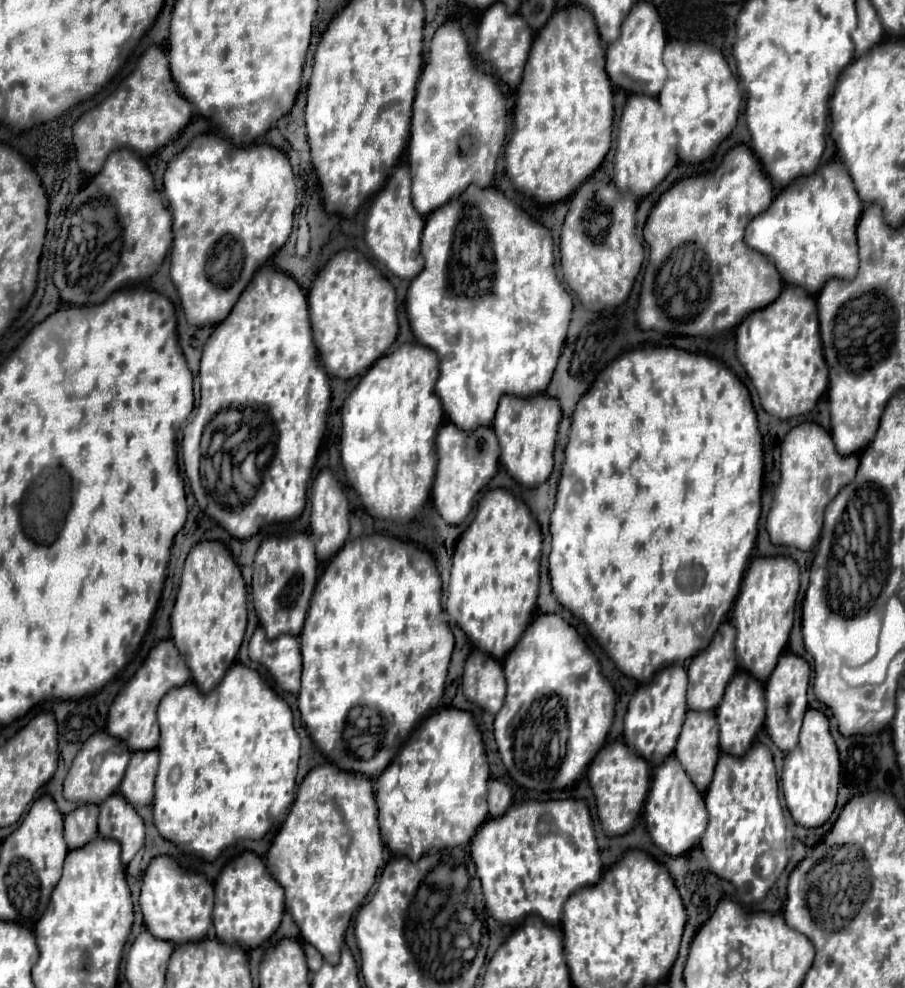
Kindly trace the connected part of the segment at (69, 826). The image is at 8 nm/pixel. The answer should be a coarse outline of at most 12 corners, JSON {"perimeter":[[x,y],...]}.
{"perimeter":[[82,804],[64,816],[68,848],[98,836],[98,804]]}

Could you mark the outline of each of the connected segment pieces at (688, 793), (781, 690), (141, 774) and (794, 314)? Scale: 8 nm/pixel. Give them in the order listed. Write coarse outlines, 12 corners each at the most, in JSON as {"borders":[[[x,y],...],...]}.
{"borders":[[[674,756],[644,806],[654,844],[678,856],[700,844],[706,804]],[[780,656],[766,688],[766,730],[782,752],[798,744],[808,662]],[[158,750],[134,752],[120,784],[134,806],[152,804]],[[784,286],[736,328],[766,412],[828,389],[814,296]]]}

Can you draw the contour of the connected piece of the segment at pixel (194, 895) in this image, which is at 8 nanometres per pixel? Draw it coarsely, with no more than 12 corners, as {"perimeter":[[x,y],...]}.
{"perimeter":[[172,856],[152,858],[140,908],[156,938],[202,940],[214,886]]}

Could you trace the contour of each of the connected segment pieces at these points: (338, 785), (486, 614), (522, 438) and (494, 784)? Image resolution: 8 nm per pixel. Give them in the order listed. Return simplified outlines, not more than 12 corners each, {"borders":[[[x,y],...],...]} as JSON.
{"borders":[[[312,768],[266,854],[338,962],[382,862],[370,778]],[[504,488],[456,542],[446,612],[504,658],[536,612],[542,532]],[[504,394],[492,422],[504,468],[534,488],[552,472],[562,412]],[[500,780],[488,784],[490,816],[496,818],[512,804],[512,790]]]}

